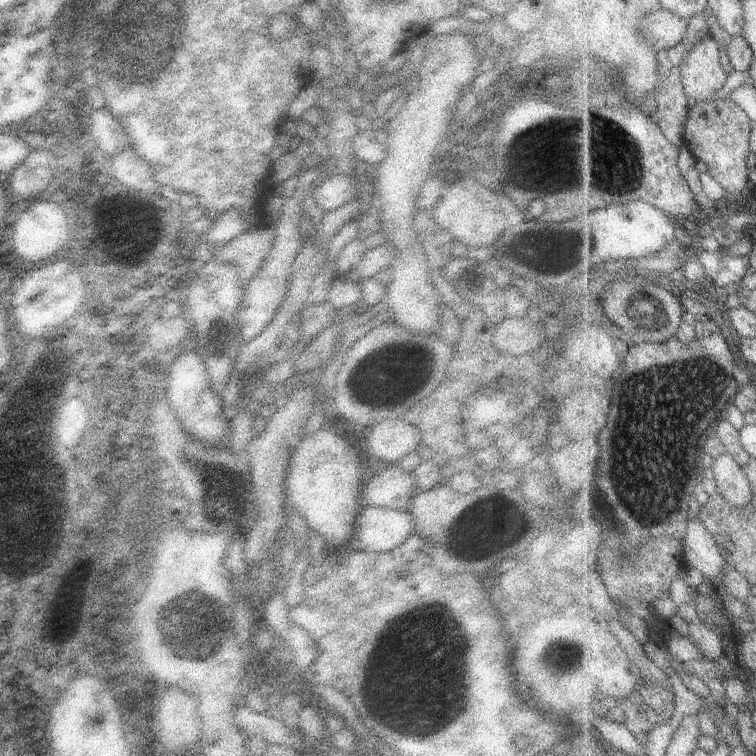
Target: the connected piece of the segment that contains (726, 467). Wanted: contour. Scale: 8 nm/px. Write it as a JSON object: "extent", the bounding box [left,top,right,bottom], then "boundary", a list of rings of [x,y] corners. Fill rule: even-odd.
{"extent":[710,452,755,508],"boundary":[[[730,452],[718,456],[710,467],[714,472],[714,481],[718,492],[733,506],[742,508],[752,504],[755,488],[745,467]]]}

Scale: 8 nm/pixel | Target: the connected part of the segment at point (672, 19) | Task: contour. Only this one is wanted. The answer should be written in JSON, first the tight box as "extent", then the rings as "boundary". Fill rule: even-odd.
{"extent":[650,9,690,52],"boundary":[[[660,9],[650,16],[650,22],[654,26],[652,38],[656,42],[656,48],[662,52],[667,48],[674,48],[680,44],[688,34],[690,19],[681,17],[668,9]]]}

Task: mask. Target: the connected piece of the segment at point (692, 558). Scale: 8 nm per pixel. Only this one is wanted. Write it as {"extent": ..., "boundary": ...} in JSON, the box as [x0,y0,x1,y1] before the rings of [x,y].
{"extent":[684,517,730,586],"boundary":[[[700,517],[689,522],[684,556],[690,567],[704,573],[708,580],[717,586],[730,566],[715,536]]]}

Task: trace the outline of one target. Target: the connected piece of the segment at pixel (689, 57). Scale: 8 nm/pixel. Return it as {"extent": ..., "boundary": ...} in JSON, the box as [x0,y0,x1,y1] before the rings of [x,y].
{"extent":[681,34,728,105],"boundary":[[[712,34],[701,37],[686,55],[681,69],[685,91],[692,105],[712,101],[714,94],[728,82],[728,72],[722,66],[722,52]]]}

